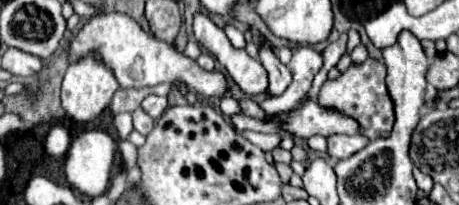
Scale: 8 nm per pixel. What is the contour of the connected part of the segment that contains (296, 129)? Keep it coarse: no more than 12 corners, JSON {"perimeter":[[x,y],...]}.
{"perimeter":[[306,101],[280,113],[282,129],[302,139],[356,135],[356,119]]}

